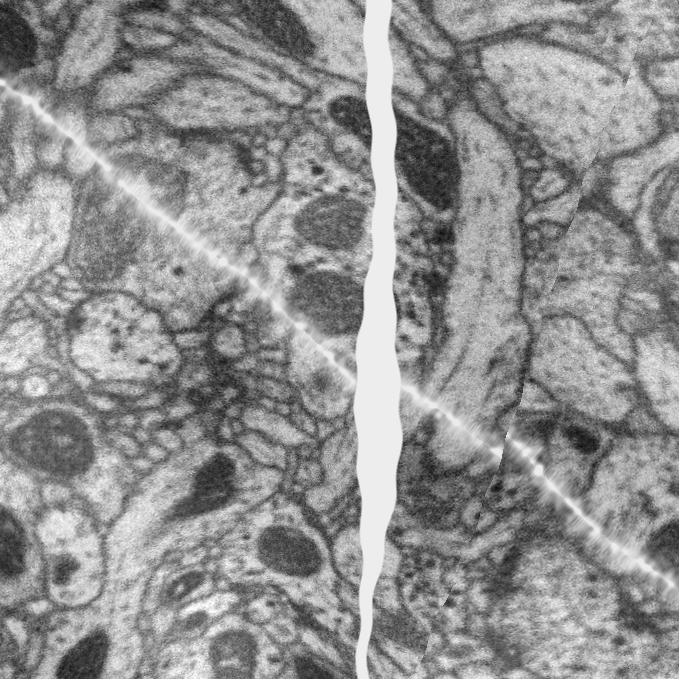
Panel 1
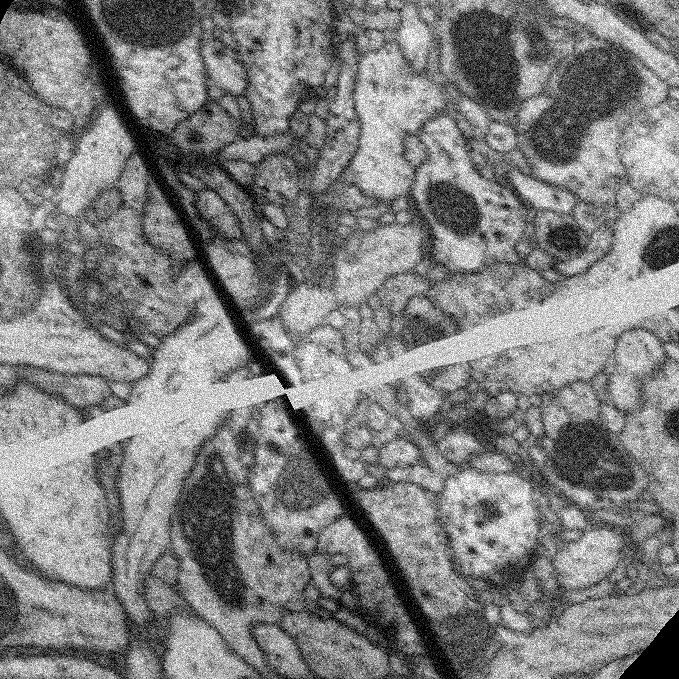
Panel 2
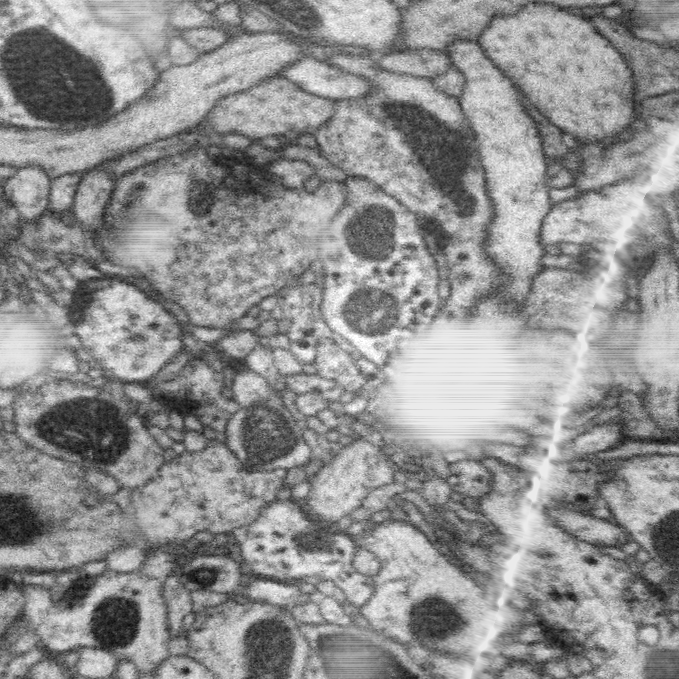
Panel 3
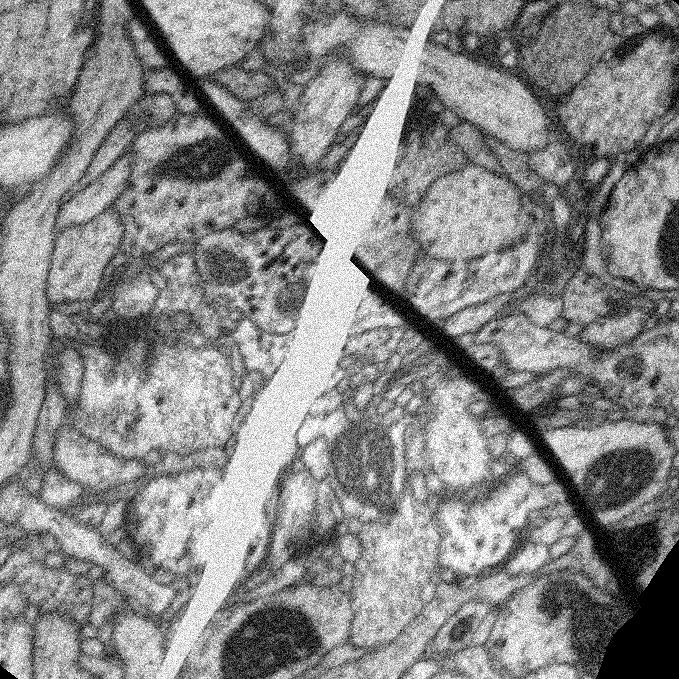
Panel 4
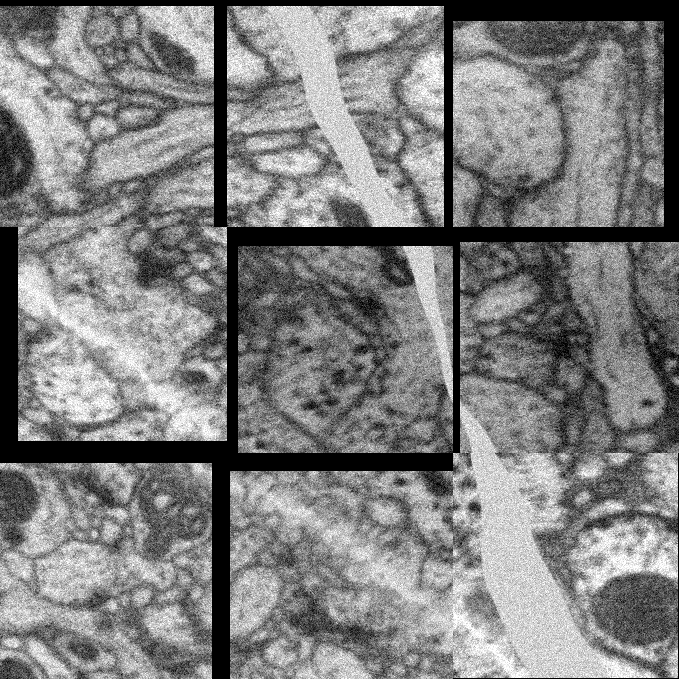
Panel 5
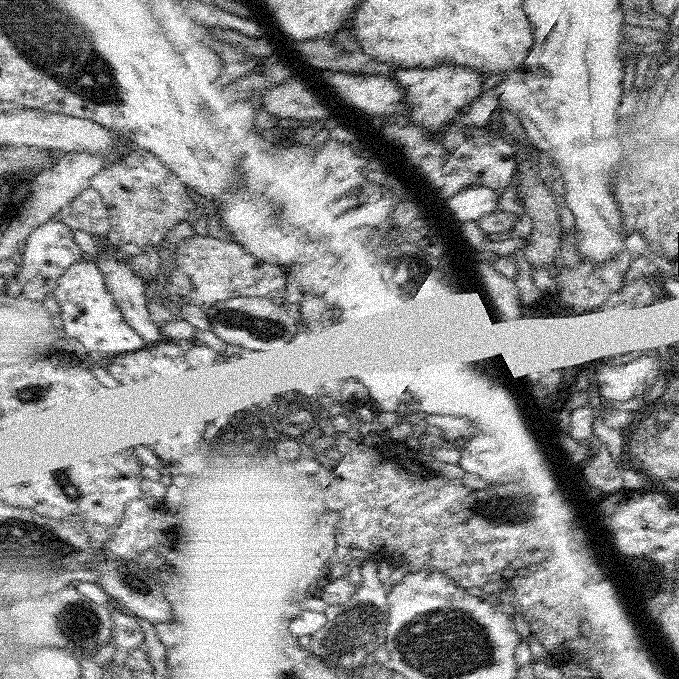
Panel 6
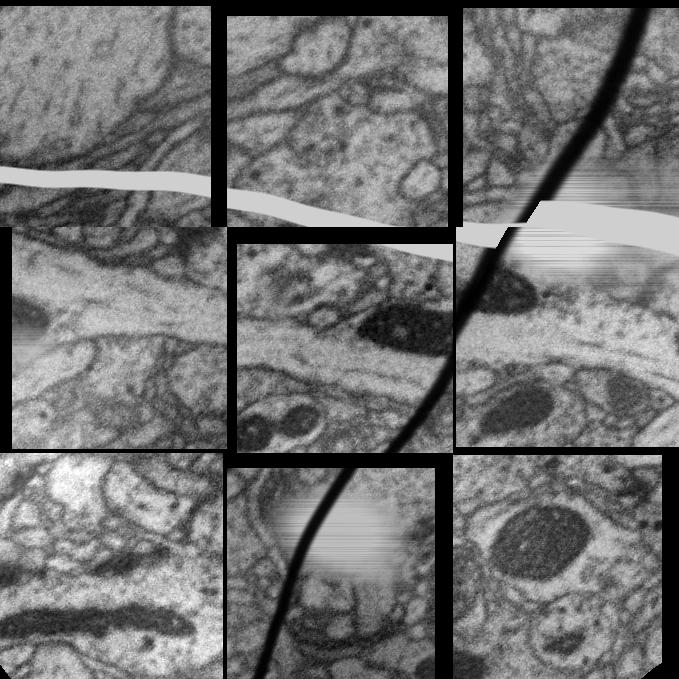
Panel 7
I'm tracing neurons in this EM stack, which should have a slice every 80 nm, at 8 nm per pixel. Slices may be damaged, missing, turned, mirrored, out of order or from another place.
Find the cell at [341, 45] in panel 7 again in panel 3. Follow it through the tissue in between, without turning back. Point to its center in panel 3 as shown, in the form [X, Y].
[508, 139]

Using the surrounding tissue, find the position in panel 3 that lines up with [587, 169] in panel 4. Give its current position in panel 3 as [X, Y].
[670, 426]

